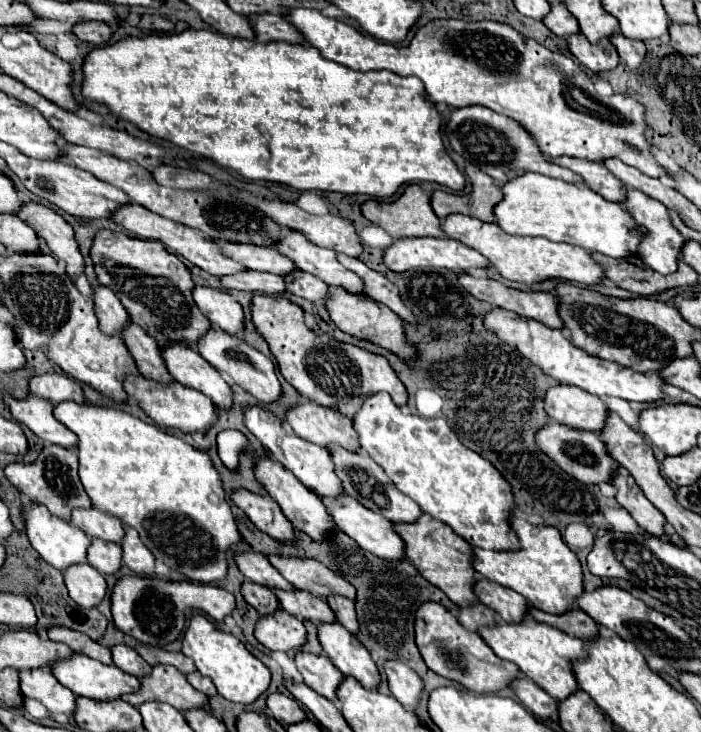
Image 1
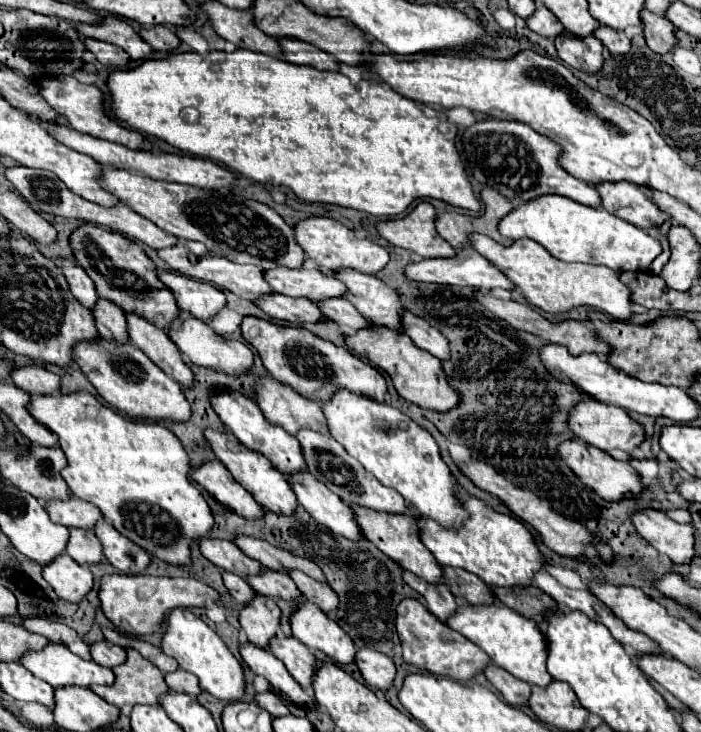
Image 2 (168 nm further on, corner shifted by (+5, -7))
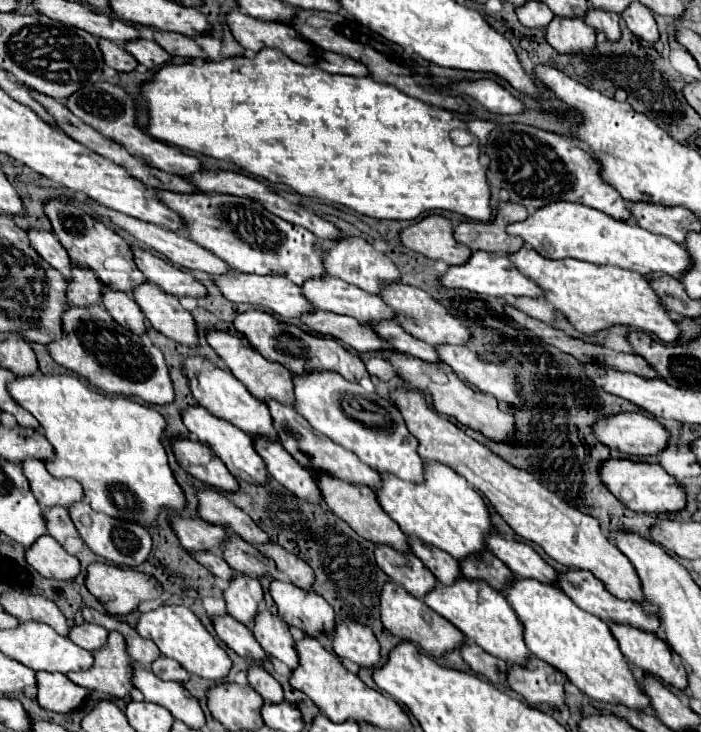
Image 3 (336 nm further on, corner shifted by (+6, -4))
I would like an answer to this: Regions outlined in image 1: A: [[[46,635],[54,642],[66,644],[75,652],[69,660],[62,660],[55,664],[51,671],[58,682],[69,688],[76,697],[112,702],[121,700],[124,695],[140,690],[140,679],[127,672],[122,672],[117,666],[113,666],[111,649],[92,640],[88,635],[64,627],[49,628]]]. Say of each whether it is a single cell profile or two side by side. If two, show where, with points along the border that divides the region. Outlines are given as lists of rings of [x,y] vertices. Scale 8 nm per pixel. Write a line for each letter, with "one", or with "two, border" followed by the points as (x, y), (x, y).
A: two, border (75, 653), (83, 653), (103, 663), (112, 665)

